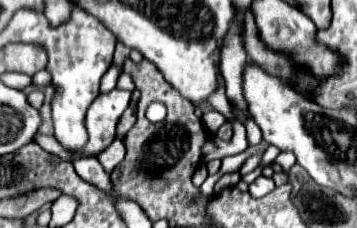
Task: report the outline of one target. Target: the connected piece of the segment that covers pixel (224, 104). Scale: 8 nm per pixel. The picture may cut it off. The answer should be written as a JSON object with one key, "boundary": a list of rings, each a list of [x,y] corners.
{"boundary":[[[221,83],[221,91],[217,91],[217,95],[213,95],[213,99],[209,99],[209,103],[213,105],[213,109],[217,109],[219,113],[223,113],[229,123],[237,121],[235,115],[233,115],[233,107],[231,107],[229,99],[225,99],[225,87],[223,87],[223,83]]]}

